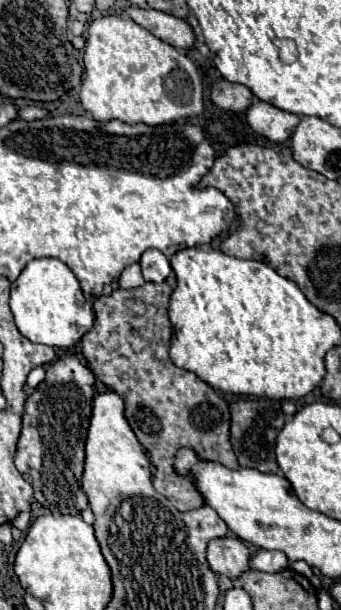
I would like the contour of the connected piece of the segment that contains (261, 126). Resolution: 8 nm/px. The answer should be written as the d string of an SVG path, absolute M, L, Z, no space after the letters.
M255 101L247 109L249 127L255 133L259 133L275 143L285 143L291 137L293 129L297 127L297 121L299 121L297 115L277 109L275 105L265 103L265 101Z

